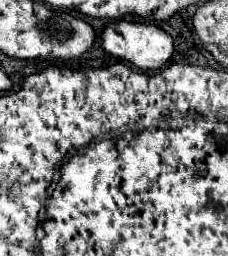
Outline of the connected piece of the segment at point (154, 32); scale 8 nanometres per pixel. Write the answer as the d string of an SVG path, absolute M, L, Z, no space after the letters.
M117 20L117 22L111 22L101 32L101 48L107 54L121 58L121 60L127 60L141 70L157 70L171 58L173 40L165 30L161 30L155 24L133 24L133 22L127 22L127 20Z

